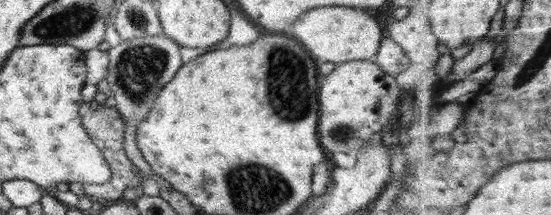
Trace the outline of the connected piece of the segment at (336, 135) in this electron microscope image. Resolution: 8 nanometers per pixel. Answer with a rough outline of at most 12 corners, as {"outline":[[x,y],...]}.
{"outline":[[375,62],[335,64],[319,86],[330,155],[384,132],[402,88]]}

